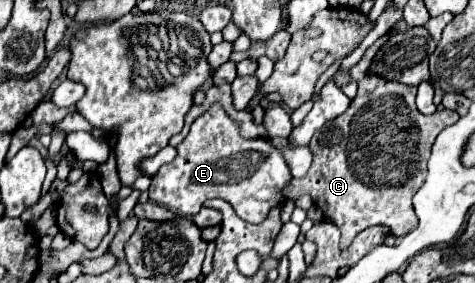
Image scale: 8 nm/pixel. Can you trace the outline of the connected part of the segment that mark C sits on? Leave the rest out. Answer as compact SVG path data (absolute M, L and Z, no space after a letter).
M388 30L380 36L364 52L360 62L350 68L350 80L358 84L358 94L350 100L346 112L328 120L314 132L310 140L314 160L308 174L304 178L292 178L282 188L282 196L288 200L310 194L314 206L340 228L340 246L348 246L352 238L368 226L384 224L398 238L418 226L412 196L426 178L430 146L444 126L458 120L458 114L446 108L436 110L432 116L420 114L414 104L414 86L370 74L370 64L376 52L392 34L394 30Z

